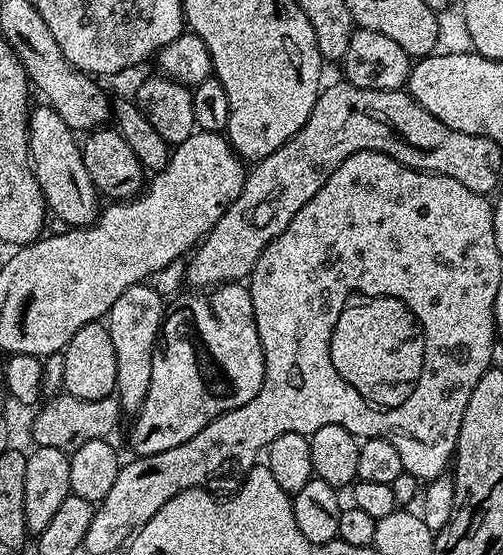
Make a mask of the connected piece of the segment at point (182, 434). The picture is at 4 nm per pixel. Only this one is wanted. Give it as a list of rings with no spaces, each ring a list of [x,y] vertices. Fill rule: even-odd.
[[[241,282],[223,283],[221,287],[215,287],[209,293],[190,294],[194,295],[184,296],[171,311],[169,308],[165,312],[162,320],[158,345],[152,357],[152,385],[148,385],[148,397],[144,397],[142,408],[133,416],[134,428],[130,431],[130,447],[134,450],[133,454],[135,456],[164,453],[164,449],[176,449],[176,445],[184,445],[184,441],[196,437],[196,433],[200,433],[200,429],[204,429],[204,425],[208,425],[217,415],[223,415],[229,411],[235,411],[237,407],[248,405],[248,401],[252,401],[252,397],[256,397],[256,393],[264,381],[264,373],[266,372],[264,353],[262,352],[260,337],[256,329],[256,317],[252,309],[249,286],[243,285]]]

